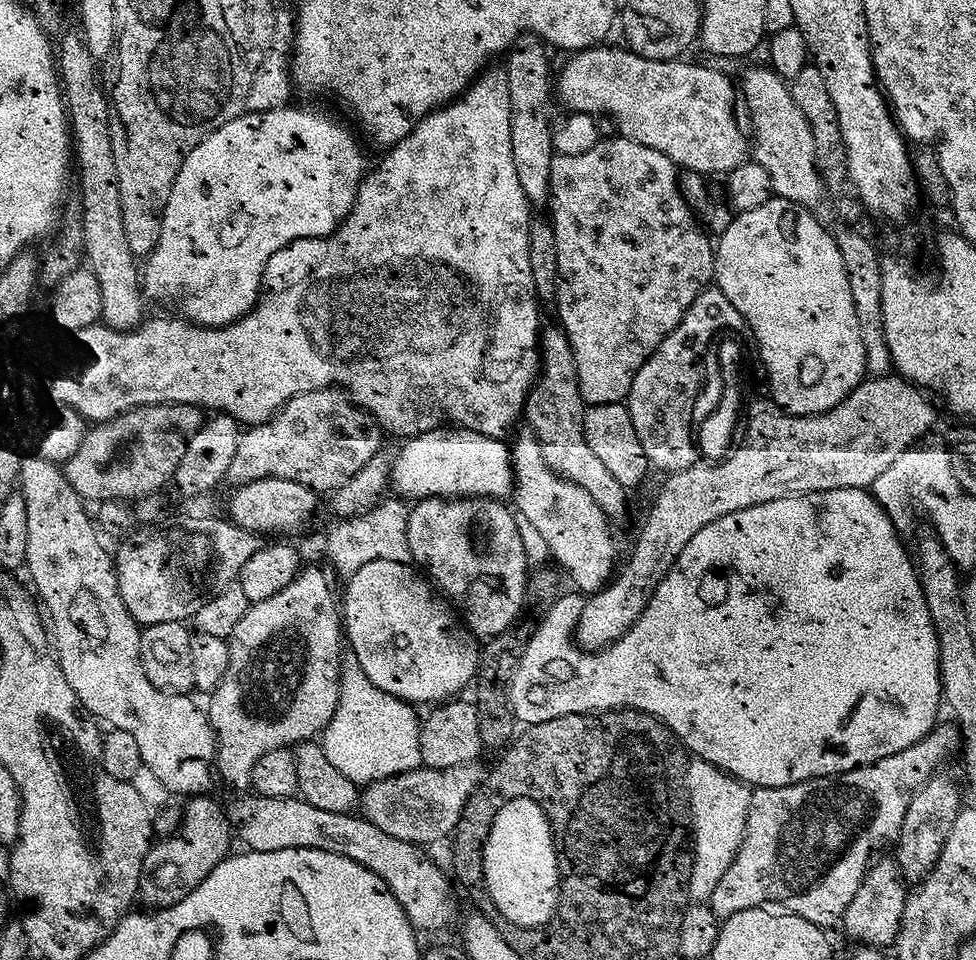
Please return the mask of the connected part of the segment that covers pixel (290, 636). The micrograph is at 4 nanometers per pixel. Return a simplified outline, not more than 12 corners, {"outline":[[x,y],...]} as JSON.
{"outline":[[305,567],[249,603],[206,704],[215,771],[319,737],[342,608]]}

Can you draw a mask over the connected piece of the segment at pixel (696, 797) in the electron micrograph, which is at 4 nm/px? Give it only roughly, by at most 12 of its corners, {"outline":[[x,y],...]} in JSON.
{"outline":[[689,759],[692,873],[709,899],[746,830],[749,785]]}

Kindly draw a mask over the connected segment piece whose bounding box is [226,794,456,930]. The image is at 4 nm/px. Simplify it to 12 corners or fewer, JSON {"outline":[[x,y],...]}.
{"outline":[[302,798],[226,804],[254,852],[317,848],[382,878],[413,928],[452,920],[450,876],[419,844]]}

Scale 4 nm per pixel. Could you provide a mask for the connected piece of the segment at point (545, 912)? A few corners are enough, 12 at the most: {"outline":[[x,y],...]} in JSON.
{"outline":[[532,799],[498,810],[483,848],[507,923],[541,929],[560,895],[552,828]]}

